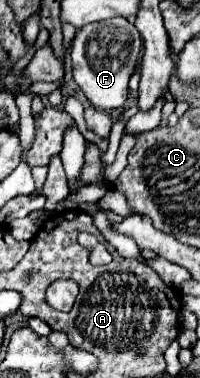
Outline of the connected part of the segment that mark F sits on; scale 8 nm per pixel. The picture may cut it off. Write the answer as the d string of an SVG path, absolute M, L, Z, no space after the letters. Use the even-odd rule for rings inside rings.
M114 17L100 23L90 23L76 31L70 59L72 59L72 75L78 87L84 91L88 101L100 111L116 111L122 109L128 101L128 81L138 67L142 51L142 39L136 27L124 19Z

